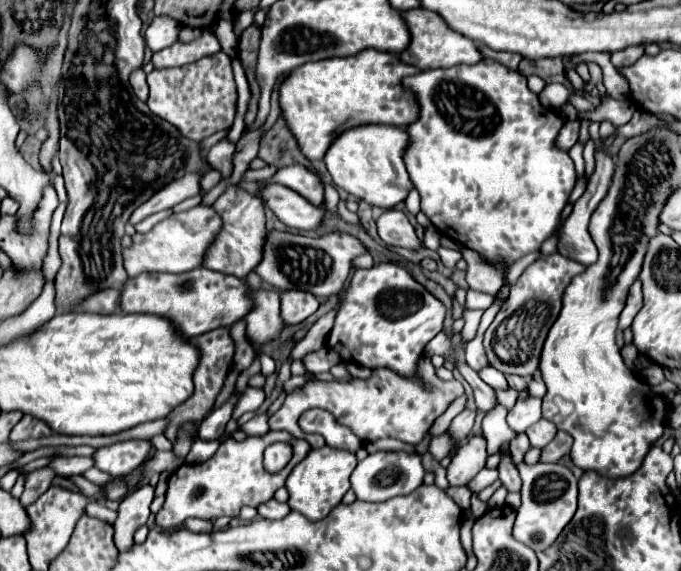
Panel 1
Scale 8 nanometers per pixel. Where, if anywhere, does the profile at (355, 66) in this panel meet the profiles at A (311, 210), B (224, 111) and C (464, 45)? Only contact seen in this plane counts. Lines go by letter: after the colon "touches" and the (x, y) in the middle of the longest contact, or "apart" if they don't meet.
A: apart
B: apart
C: touches (407, 63)

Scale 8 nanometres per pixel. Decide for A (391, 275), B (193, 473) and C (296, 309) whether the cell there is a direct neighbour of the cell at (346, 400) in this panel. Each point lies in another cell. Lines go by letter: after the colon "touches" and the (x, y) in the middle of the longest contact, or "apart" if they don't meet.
A: touches (400, 374)
B: touches (292, 436)
C: apart

